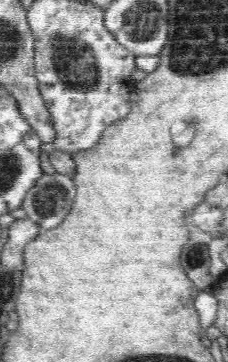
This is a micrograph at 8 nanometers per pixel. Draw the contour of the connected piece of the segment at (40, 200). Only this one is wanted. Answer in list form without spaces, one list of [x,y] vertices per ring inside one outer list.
[[[55,173],[42,174],[21,205],[27,219],[34,221],[42,231],[56,228],[69,215],[76,185],[72,176]]]

